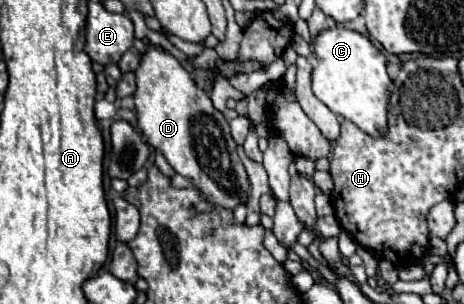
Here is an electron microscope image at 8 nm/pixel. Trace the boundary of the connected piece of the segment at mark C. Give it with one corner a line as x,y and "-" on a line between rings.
345,27
323,29
315,39
313,51
317,55
317,65
313,67
311,83
317,99
333,113
353,121
361,131
375,137
385,133
385,107
391,87
391,79
385,71
385,55
365,35

